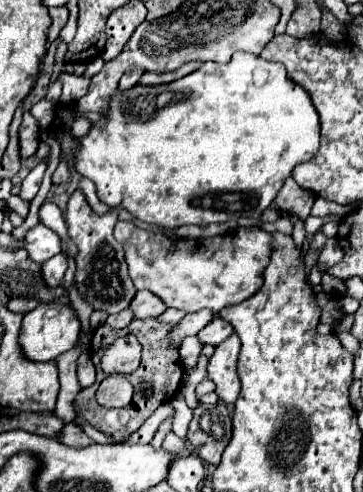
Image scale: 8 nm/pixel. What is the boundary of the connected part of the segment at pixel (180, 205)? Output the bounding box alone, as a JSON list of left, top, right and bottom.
[74,52,320,228]

